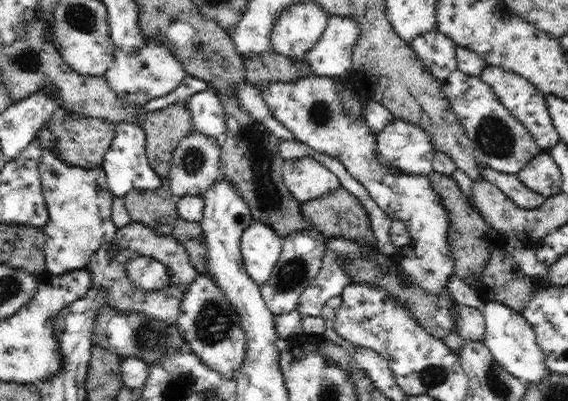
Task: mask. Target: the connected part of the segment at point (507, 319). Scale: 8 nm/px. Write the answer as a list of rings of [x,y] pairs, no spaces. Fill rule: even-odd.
[[[489,300],[485,301],[479,312],[484,315],[485,322],[483,342],[501,368],[525,383],[539,383],[548,375],[549,369],[545,365],[543,350],[539,349],[535,332],[522,312],[515,311],[501,302]]]

